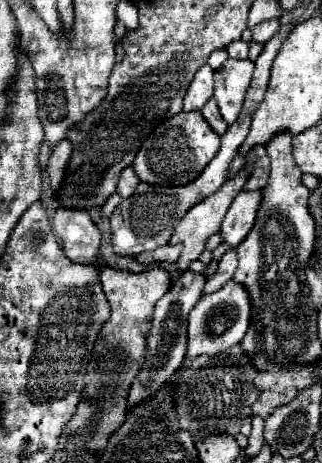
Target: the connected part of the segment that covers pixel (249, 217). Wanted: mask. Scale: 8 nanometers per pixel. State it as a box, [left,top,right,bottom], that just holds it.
[220,190,262,248]

